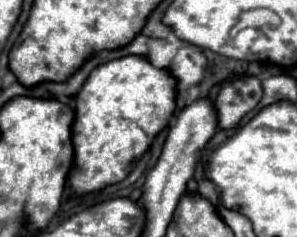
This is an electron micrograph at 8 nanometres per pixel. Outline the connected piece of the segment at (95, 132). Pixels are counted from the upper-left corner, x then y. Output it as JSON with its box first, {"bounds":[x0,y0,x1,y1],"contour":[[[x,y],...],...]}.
{"bounds":[68,55,178,195],"contour":[[[136,55],[112,59],[90,73],[76,95],[74,165],[68,175],[72,195],[104,189],[130,175],[154,137],[170,123],[176,109],[176,85],[178,79],[168,69],[158,69]]]}

